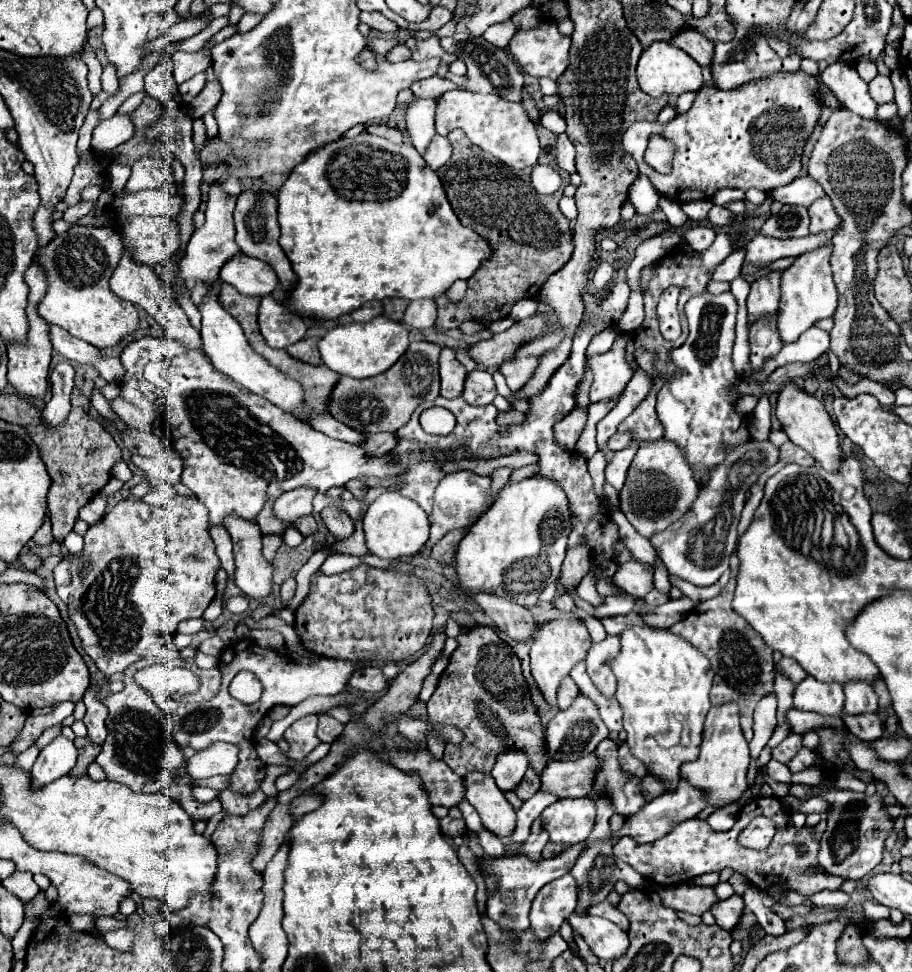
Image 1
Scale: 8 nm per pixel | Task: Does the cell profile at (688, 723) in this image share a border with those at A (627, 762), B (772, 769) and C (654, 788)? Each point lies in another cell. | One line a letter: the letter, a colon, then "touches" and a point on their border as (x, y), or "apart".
A: touches (636, 757)
B: apart
C: touches (659, 779)

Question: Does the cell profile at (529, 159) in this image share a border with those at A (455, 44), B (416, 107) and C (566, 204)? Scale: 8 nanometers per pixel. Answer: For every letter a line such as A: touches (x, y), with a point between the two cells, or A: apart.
A: touches (497, 95)
B: touches (435, 116)
C: apart

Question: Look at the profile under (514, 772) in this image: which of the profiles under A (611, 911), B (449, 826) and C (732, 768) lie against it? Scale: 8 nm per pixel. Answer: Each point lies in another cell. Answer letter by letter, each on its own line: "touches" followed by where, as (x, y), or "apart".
A: apart
B: apart
C: apart

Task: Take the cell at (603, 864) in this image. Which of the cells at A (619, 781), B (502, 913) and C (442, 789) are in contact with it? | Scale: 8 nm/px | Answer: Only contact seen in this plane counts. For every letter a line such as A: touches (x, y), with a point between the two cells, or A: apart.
A: touches (608, 802)
B: touches (576, 857)
C: apart

